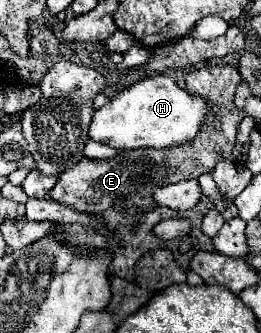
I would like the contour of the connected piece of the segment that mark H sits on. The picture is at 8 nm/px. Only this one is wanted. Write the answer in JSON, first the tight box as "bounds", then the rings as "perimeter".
{"bounds":[89,74,207,150],"perimeter":[[[165,74],[151,76],[131,84],[111,98],[109,104],[95,110],[89,124],[89,138],[95,142],[105,142],[117,150],[169,148],[191,140],[203,128],[207,112],[207,102],[181,90],[173,78]]]}

